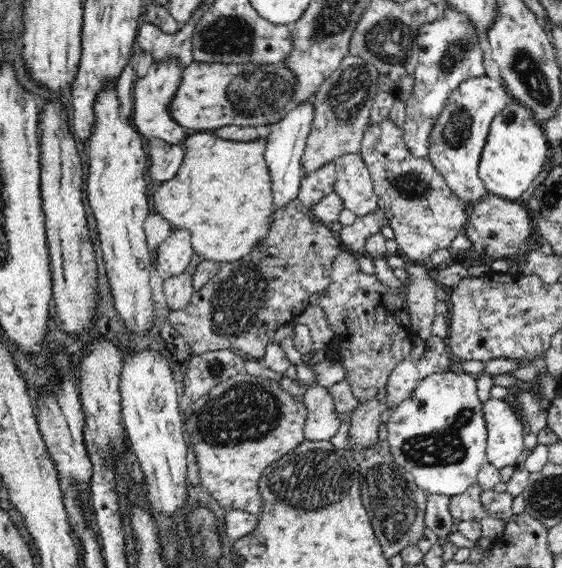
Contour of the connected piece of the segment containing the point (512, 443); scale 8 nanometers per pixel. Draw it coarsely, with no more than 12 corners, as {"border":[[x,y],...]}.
{"border":[[503,398],[487,399],[486,461],[515,468],[528,428]]}

